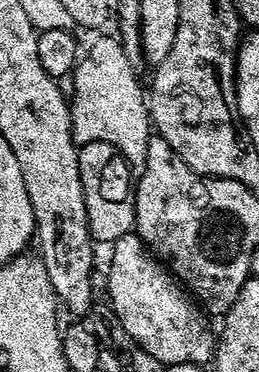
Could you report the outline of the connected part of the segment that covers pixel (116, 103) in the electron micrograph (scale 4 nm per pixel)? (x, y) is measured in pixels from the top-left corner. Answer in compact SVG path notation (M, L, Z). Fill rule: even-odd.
M115 36L96 41L92 47L94 50L88 57L81 58L72 73L75 81L82 81L84 87L78 91L84 93L83 112L78 117L84 117L85 112L88 112L88 123L82 125L85 130L82 137L86 144L108 143L125 159L133 172L143 172L148 160L148 145L152 141L150 109L145 90L143 93L130 73L126 53Z

